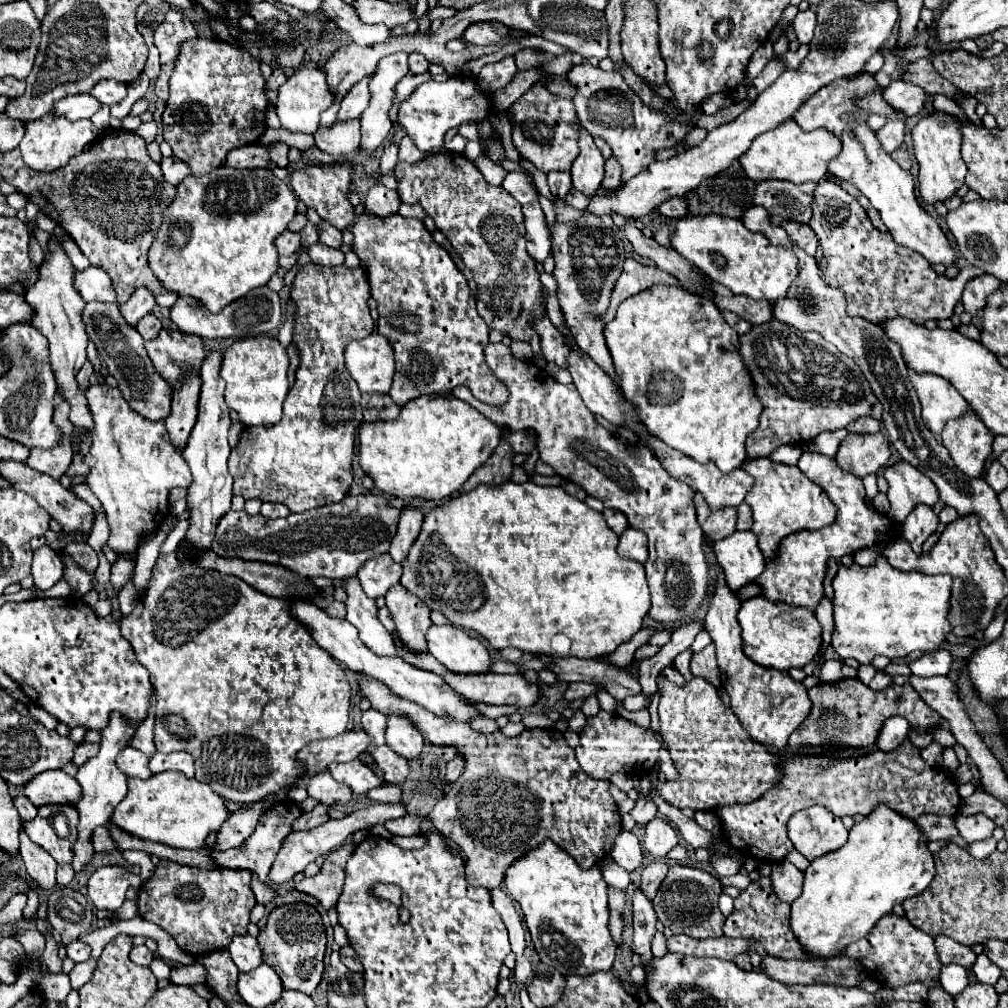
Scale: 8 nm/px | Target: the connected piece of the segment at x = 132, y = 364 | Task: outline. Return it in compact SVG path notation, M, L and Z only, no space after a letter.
M98 301L86 303L84 321L86 321L86 331L88 331L90 339L96 343L98 355L104 359L110 375L118 381L118 389L122 391L128 405L142 417L148 417L150 421L166 419L170 415L172 389L154 369L154 365L148 357L148 351L144 347L142 335L138 333L136 327L126 323L118 305L98 303Z

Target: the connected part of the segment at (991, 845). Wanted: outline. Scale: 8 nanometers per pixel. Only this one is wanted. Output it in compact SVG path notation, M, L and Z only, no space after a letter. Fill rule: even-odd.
M990 837L986 841L974 841L974 843L968 843L966 851L974 857L974 859L986 859L992 851L996 851L996 839Z

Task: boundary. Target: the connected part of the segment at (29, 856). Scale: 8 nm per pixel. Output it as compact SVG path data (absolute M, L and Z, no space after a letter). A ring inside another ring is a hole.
M24 829L20 833L20 857L26 865L28 875L42 889L52 889L56 885L56 861L42 847L34 845Z

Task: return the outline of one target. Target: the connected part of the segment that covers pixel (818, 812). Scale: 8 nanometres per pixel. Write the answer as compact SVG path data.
M808 807L808 809L802 809L802 811L794 813L792 819L788 821L788 837L794 843L794 847L808 861L814 861L820 855L826 855L830 851L840 849L848 839L848 831L844 829L842 819L838 819L830 809L826 809L826 807Z

